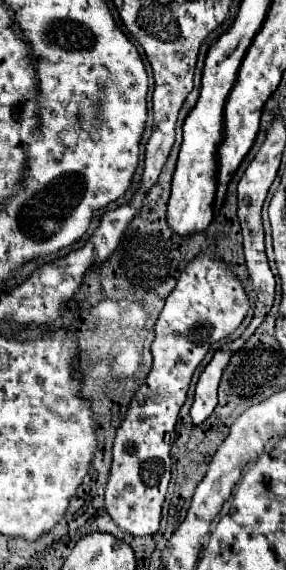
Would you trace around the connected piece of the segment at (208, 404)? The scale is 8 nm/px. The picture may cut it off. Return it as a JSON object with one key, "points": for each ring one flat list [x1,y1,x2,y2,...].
{"points":[[231,349,215,351,211,363,201,373,199,383,197,383,197,391,195,391,195,401,191,407,191,419,195,425,203,423,213,413,213,409,217,405,217,387,219,387,223,369,227,367,227,361,231,359,231,355,233,355]]}

